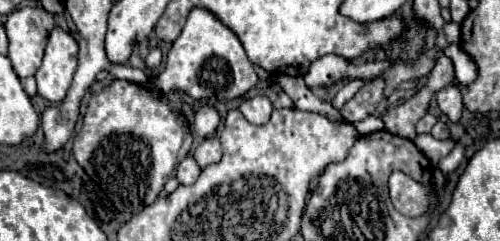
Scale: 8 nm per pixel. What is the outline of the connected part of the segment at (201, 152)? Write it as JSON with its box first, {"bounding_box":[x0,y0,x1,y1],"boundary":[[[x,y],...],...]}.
{"bounding_box":[193,136,221,168],"boundary":[[[217,136],[205,138],[193,152],[193,158],[197,160],[199,168],[205,168],[209,164],[215,164],[221,160],[221,142]]]}

